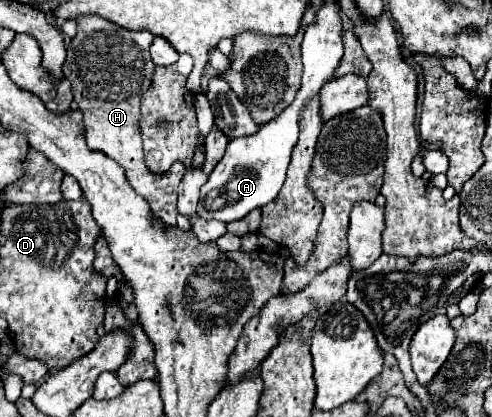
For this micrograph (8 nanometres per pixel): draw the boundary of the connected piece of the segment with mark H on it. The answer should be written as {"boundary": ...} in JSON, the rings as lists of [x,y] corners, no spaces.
{"boundary":[[[98,16],[78,18],[78,34],[68,46],[62,74],[70,80],[74,102],[78,102],[78,108],[84,114],[88,148],[100,150],[108,158],[116,160],[124,168],[130,186],[150,202],[152,212],[166,222],[166,226],[176,226],[178,184],[184,178],[186,168],[175,162],[166,173],[160,176],[152,174],[144,164],[142,138],[138,134],[138,102],[148,90],[154,74],[154,62],[148,52],[152,38],[154,36],[146,30],[122,30]]]}

